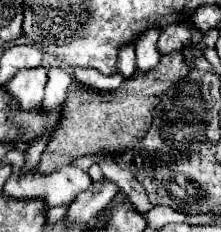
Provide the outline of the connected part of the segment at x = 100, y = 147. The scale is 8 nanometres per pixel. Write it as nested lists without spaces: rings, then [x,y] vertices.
[[[176,51],[170,55],[162,55],[156,69],[152,69],[150,73],[136,71],[132,77],[126,79],[136,83],[124,83],[114,91],[92,93],[88,85],[74,79],[68,87],[62,121],[38,163],[40,169],[44,173],[50,173],[62,165],[70,165],[74,159],[88,153],[122,153],[126,149],[132,149],[148,133],[154,107],[160,101],[164,89],[184,79],[190,71],[192,69],[184,61],[184,53]]]

